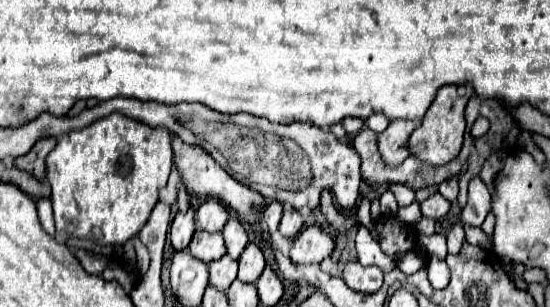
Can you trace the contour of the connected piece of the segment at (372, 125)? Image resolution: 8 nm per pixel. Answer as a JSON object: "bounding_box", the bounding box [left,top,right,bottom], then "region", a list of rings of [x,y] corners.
{"bounding_box":[367,113,389,133],"region":[[[375,113],[375,115],[371,115],[371,117],[367,119],[367,127],[369,127],[371,131],[375,131],[375,133],[385,131],[387,125],[389,125],[389,119],[387,119],[385,115],[381,115],[381,113]]]}

